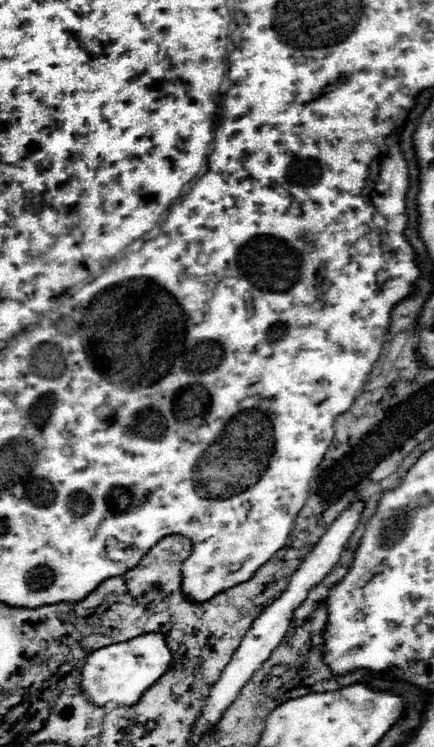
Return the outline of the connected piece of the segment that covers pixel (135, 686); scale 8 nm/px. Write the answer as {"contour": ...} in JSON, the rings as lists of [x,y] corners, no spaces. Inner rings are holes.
{"contour":[[[159,632],[143,634],[127,642],[109,644],[89,654],[81,672],[81,688],[85,698],[95,706],[115,702],[119,706],[135,706],[141,696],[171,668],[173,654],[167,648],[167,638]]]}

